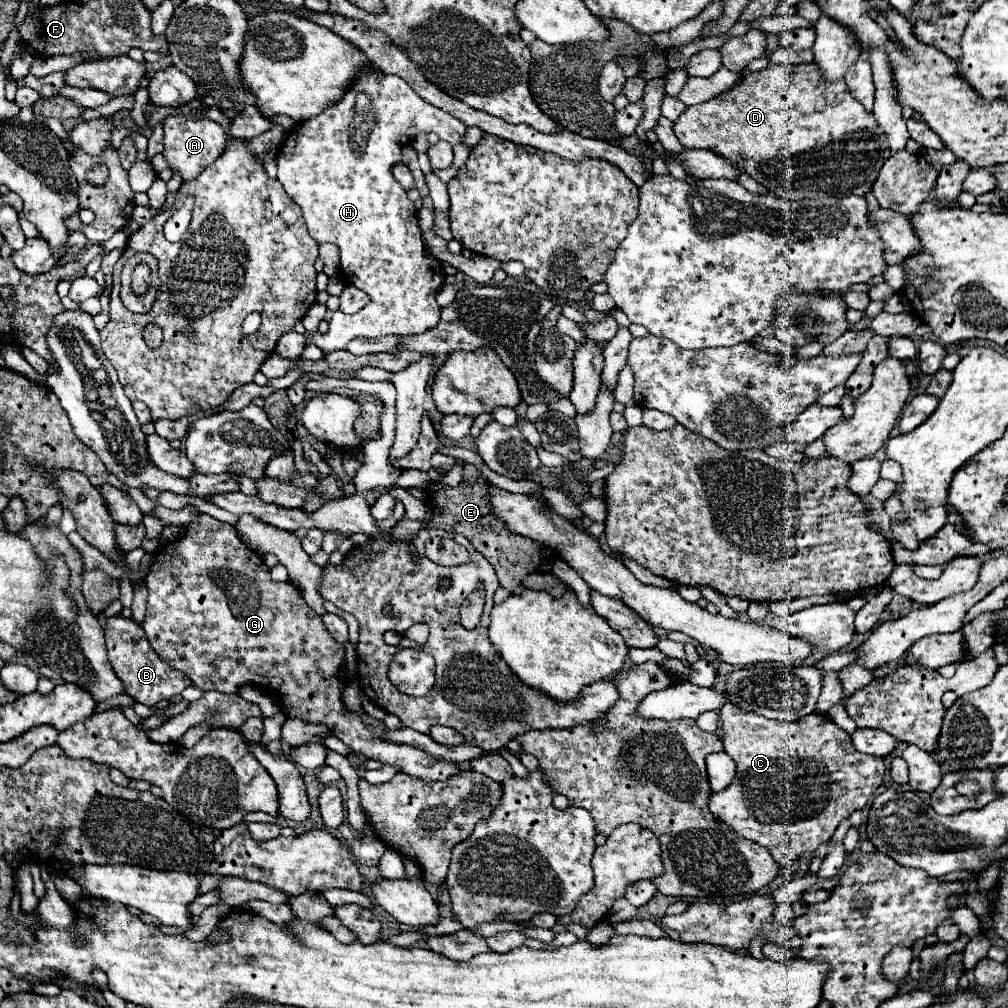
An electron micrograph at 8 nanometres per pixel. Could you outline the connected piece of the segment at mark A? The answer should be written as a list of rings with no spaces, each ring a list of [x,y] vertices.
[[[167,116],[163,120],[163,134],[165,134],[165,150],[163,156],[173,172],[179,172],[183,182],[191,182],[199,176],[201,170],[205,170],[209,164],[213,164],[223,150],[227,148],[227,134],[223,128],[209,120],[209,118],[193,118],[193,116]]]

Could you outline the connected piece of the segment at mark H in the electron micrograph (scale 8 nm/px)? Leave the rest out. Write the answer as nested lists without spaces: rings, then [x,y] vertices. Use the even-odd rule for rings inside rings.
[[[363,66],[341,100],[329,104],[319,116],[301,122],[297,126],[297,136],[291,138],[291,142],[285,142],[277,162],[285,192],[295,204],[301,206],[309,234],[315,238],[315,242],[333,242],[341,248],[343,276],[371,296],[365,310],[359,310],[357,314],[343,314],[341,310],[333,312],[327,332],[305,332],[307,342],[313,342],[325,354],[329,354],[335,350],[345,350],[347,344],[357,336],[413,336],[433,330],[439,324],[441,308],[435,300],[435,292],[441,288],[445,272],[441,262],[425,248],[421,228],[417,224],[417,210],[407,198],[407,192],[393,178],[391,170],[401,162],[401,148],[415,138],[415,132],[435,132],[440,140],[455,146],[463,142],[465,130],[467,126],[459,118],[453,118],[449,112],[425,102],[401,76],[385,74],[373,66]],[[307,132],[313,132],[313,140],[301,136]],[[289,154],[297,156],[297,160],[289,160]]]

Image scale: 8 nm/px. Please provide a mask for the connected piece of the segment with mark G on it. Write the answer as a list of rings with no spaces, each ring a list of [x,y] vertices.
[[[201,514],[197,522],[187,524],[187,534],[183,534],[183,538],[163,544],[155,552],[155,560],[145,584],[149,590],[149,600],[143,630],[153,650],[171,668],[185,672],[187,678],[191,678],[191,682],[201,690],[233,694],[243,686],[257,686],[263,692],[269,692],[281,704],[287,718],[301,718],[303,722],[329,726],[331,734],[343,740],[355,754],[375,758],[383,764],[397,766],[411,776],[427,780],[443,780],[459,772],[457,764],[453,762],[433,760],[419,748],[385,740],[363,722],[359,712],[355,714],[345,706],[345,684],[341,680],[341,668],[345,664],[343,646],[337,646],[337,642],[329,636],[321,616],[305,604],[299,588],[293,582],[273,582],[269,578],[269,568],[265,566],[263,558],[239,540],[231,524],[219,522],[209,514]]]

